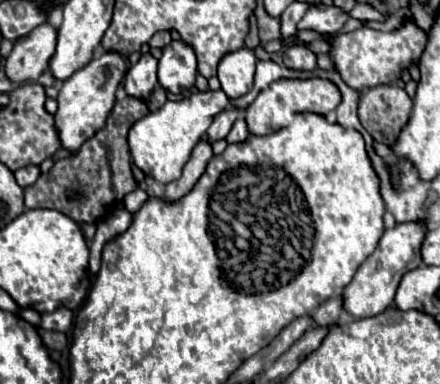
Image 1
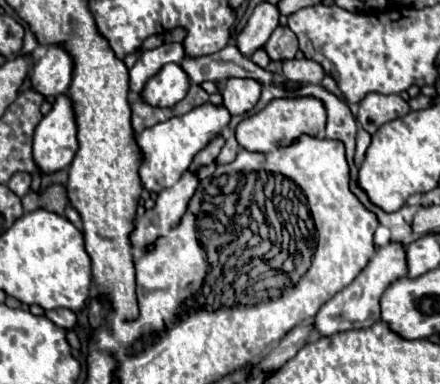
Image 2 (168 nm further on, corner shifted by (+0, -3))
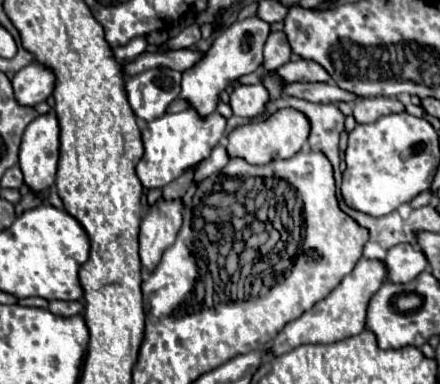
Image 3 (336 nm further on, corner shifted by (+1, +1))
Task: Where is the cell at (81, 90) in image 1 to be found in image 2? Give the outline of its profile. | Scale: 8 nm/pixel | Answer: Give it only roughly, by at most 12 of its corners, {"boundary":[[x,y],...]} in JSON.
{"boundary":[[60,95],[34,131],[40,175],[70,165],[78,149],[68,95]]}

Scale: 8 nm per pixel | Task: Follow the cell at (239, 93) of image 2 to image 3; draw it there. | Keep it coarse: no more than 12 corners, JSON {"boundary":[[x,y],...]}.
{"boundary":[[235,85],[229,105],[235,115],[255,119],[269,101],[267,89]]}

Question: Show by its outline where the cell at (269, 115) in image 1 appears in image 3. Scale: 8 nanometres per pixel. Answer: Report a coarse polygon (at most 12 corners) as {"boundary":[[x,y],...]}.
{"boundary":[[293,107],[235,127],[231,157],[265,165],[303,149],[309,117]]}

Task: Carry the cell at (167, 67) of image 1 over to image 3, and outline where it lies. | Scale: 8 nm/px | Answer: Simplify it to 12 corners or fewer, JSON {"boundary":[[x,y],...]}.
{"boundary":[[165,67],[125,81],[137,117],[153,121],[181,93]]}

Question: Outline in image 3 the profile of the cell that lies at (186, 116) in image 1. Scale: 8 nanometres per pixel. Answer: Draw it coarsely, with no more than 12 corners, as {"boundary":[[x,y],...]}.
{"boundary":[[165,113],[141,131],[137,177],[163,189],[199,165],[227,119]]}

